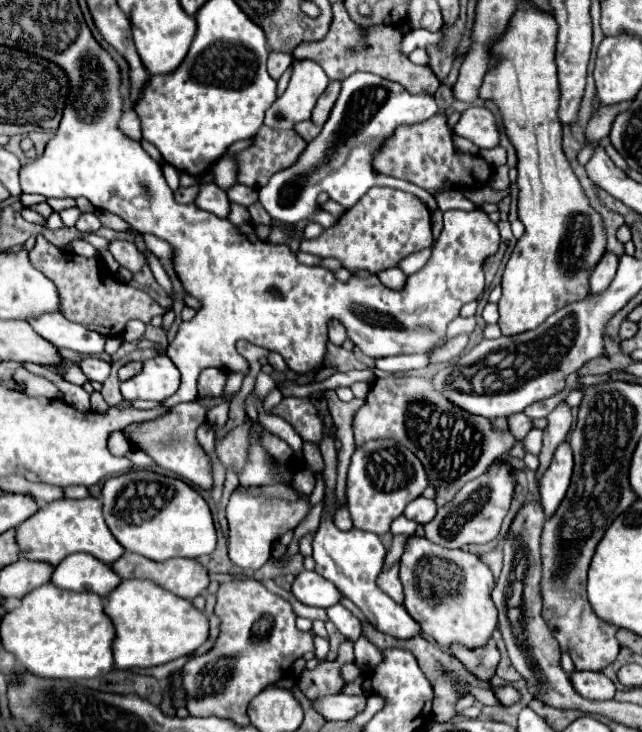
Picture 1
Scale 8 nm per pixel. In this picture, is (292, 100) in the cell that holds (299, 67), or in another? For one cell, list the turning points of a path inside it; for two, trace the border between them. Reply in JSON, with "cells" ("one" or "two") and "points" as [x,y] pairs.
{"cells":"one","points":[[297,84]]}

